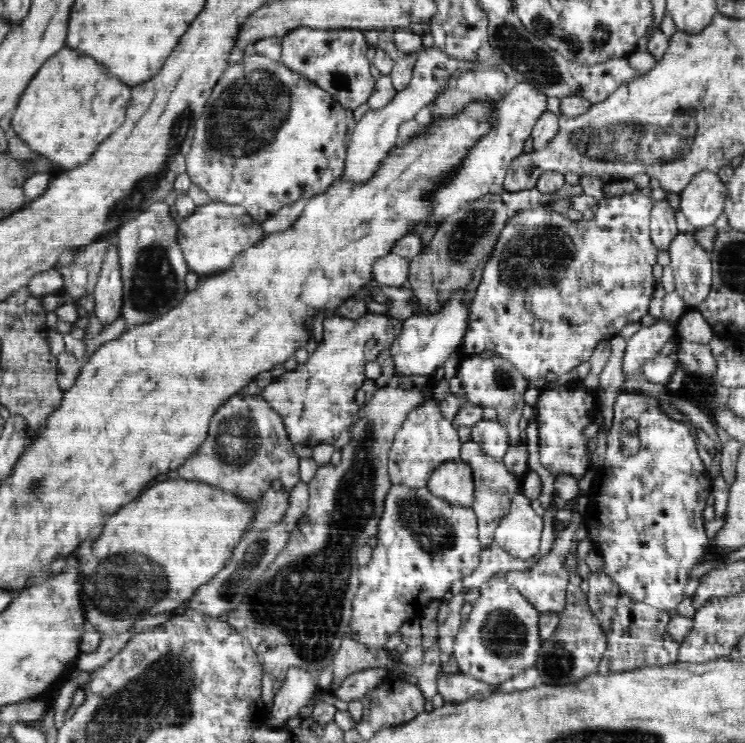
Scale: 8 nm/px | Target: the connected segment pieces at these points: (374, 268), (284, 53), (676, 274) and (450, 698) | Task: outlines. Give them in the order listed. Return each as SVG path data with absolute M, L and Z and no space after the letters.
M388 253L370 264L372 280L384 286L402 287L407 281L410 259Z
M301 27L282 38L281 59L286 67L317 82L340 104L355 109L370 98L376 80L370 72L364 34L348 30L317 30Z
M678 233L669 244L673 283L684 302L695 309L710 292L713 284L711 254L696 240L693 233Z
M436 670L437 690L446 703L461 703L473 699L476 694L482 694L487 699L502 690L499 683L488 683L476 680L473 676L457 672L446 674L444 670Z

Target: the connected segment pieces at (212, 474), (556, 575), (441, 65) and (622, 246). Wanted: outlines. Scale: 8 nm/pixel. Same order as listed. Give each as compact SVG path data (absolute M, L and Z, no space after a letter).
M236 394L218 406L210 422L210 434L200 450L180 468L180 477L215 484L238 491L240 495L258 496L274 481L292 490L299 480L299 457L288 439L280 415L260 395Z
M563 529L555 550L534 568L527 571L506 570L505 580L513 584L526 598L530 598L540 613L563 611L568 572L561 568L558 552L567 552L572 541L572 529Z
M436 47L423 48L419 55L412 81L408 86L399 90L397 95L381 109L370 108L356 123L352 142L344 154L344 168L337 179L339 184L350 184L353 188L368 184L378 174L389 154L400 145L398 134L400 126L412 120L416 113L436 96L436 92L441 90L446 79L458 69L460 64L460 60L450 57Z
M648 191L622 194L619 196L605 196L598 202L594 214L590 218L572 221L567 213L561 214L547 207L547 205L529 207L528 210L520 210L517 213L511 213L510 218L504 224L497 243L491 252L490 259L482 268L482 278L480 284L476 288L476 295L469 305L464 303L462 293L452 300L451 304L446 306L440 313L434 316L425 317L422 314L412 315L410 318L404 319L401 323L401 331L398 338L391 344L391 354L395 362L395 368L401 371L405 376L422 373L426 377L433 376L434 372L442 367L443 364L452 356L452 354L460 353L463 357L478 355L484 350L495 350L506 360L512 361L512 364L523 374L527 376L531 382L540 382L548 372L555 372L562 379L579 374L587 365L590 356L593 355L594 349L603 340L609 341L614 335L618 335L620 330L626 324L632 322L640 322L640 318L648 313L650 302L652 302L652 294L654 290L658 290L656 278L654 278L654 264L658 262L659 249L655 245L651 237L651 210L653 209L653 201L650 199Z

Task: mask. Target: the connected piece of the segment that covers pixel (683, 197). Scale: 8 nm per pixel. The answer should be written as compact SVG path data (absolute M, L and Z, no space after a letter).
M708 171L695 174L678 195L679 206L694 231L716 224L725 213L727 185L717 174Z

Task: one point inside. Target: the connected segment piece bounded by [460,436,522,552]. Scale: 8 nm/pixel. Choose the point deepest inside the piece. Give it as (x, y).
(494, 487)

